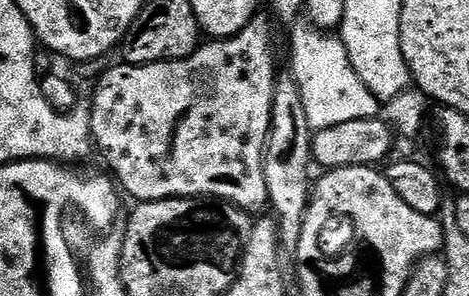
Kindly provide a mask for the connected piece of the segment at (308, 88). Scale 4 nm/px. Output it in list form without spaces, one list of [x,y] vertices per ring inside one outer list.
[[[305,17],[298,18],[290,31],[293,31],[289,35],[293,42],[291,74],[303,97],[303,109],[307,112],[310,132],[331,129],[346,121],[378,118],[379,100],[355,73],[348,59],[347,49],[336,34],[314,27]]]

